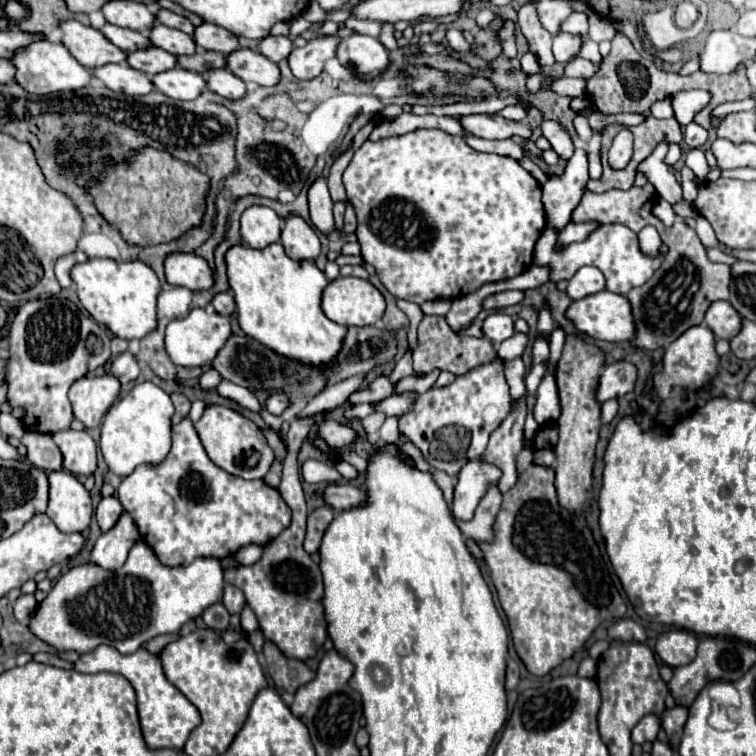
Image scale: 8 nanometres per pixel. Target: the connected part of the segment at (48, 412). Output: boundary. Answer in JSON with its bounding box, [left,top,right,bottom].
[7,298,111,432]

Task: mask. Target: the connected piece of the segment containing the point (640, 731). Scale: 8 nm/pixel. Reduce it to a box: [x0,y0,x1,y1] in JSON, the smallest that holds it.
[631,714,659,744]

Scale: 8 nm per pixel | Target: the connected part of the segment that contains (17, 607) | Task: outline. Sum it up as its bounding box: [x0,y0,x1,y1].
[13,594,37,624]

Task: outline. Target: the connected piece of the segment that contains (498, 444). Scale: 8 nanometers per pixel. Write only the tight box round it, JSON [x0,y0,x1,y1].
[485,398,525,494]

